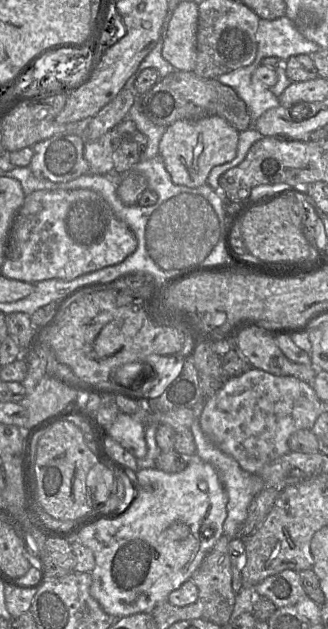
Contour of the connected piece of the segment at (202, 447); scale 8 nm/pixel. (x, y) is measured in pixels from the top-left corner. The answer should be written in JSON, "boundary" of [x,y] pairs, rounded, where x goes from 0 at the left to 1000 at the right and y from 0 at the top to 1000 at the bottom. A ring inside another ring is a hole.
{"boundary":[[[595,668],[576,682],[601,711],[598,722],[659,744],[695,789],[692,822],[680,833],[683,851],[701,855],[735,852],[738,835],[777,790],[765,777],[768,754],[744,749],[707,725],[646,704],[619,687],[607,668]]]}

